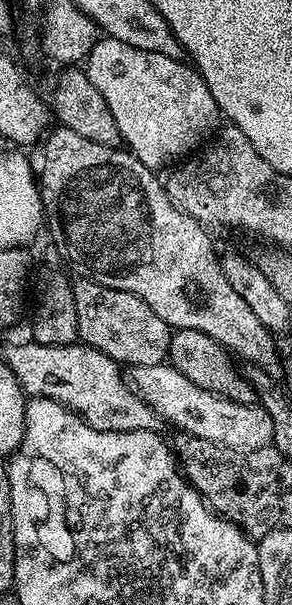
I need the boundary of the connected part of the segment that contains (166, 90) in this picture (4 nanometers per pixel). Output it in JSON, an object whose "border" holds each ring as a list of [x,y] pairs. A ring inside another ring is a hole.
{"border":[[[102,38],[86,57],[84,71],[92,86],[96,86],[100,94],[104,94],[104,102],[108,102],[112,118],[116,118],[118,135],[124,144],[126,140],[125,147],[141,164],[151,170],[166,167],[169,169],[175,162],[201,149],[219,131],[220,113],[216,98],[212,98],[212,90],[208,90],[208,86],[202,81],[202,75],[189,63],[173,60],[170,56],[152,50],[128,46],[128,42]]]}

